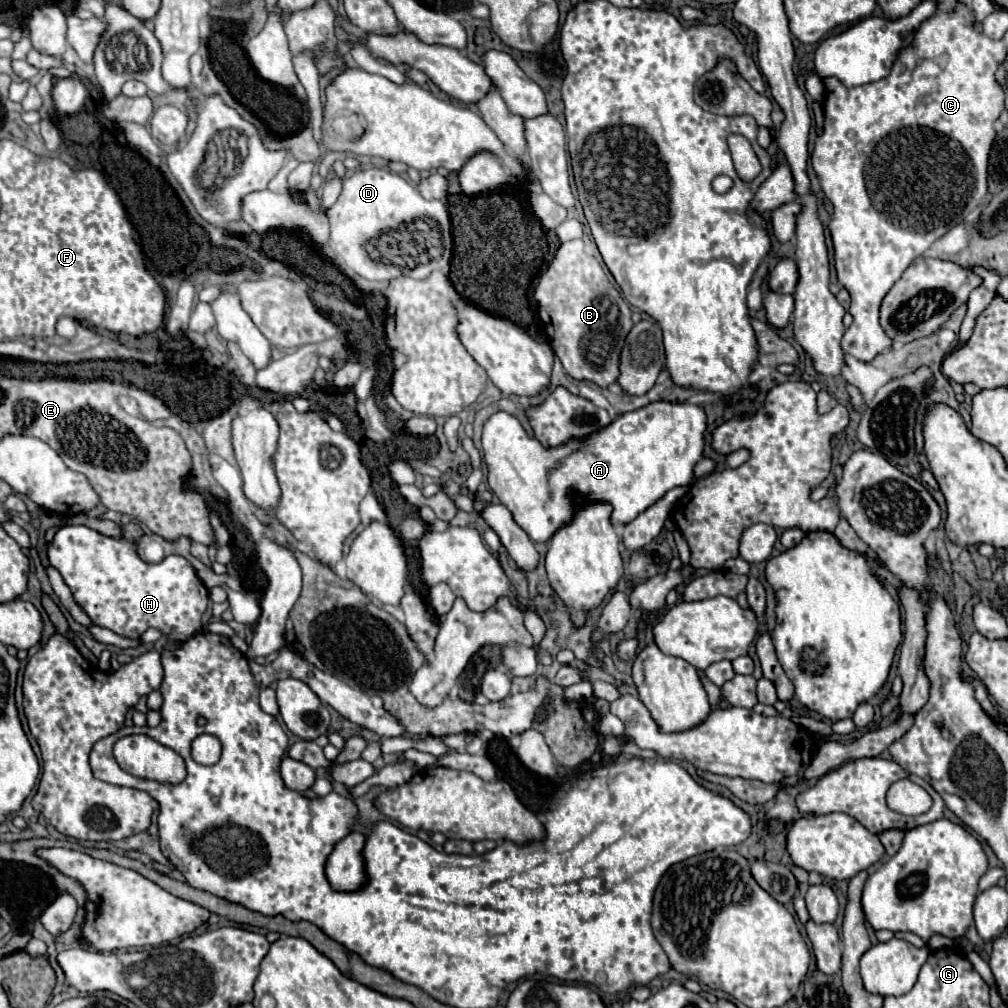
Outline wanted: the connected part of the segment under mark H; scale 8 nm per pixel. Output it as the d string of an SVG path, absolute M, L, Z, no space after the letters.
M138 523L124 525L122 537L108 537L92 531L86 525L64 525L48 543L50 565L60 571L62 579L74 595L74 601L96 625L102 625L128 639L138 639L146 629L154 627L172 641L186 641L202 627L200 619L208 605L208 589L198 579L192 563L180 555L168 555L160 563L146 563L144 559L140 559L136 551L136 539L140 539L142 535L144 531Z

